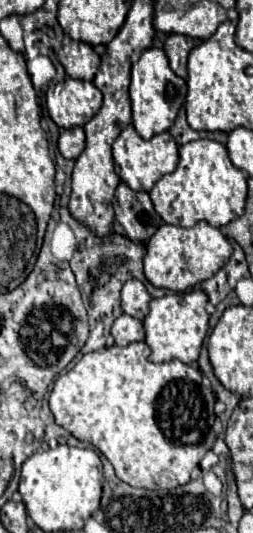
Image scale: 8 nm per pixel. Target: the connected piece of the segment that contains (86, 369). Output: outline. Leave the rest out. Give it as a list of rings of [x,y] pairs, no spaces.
[[[144,342],[84,354],[74,368],[60,374],[50,394],[50,410],[56,424],[66,428],[74,438],[98,448],[122,482],[146,490],[170,490],[190,480],[192,470],[216,440],[214,402],[216,396],[202,384],[200,370],[180,360],[154,364],[148,360],[148,346]]]

